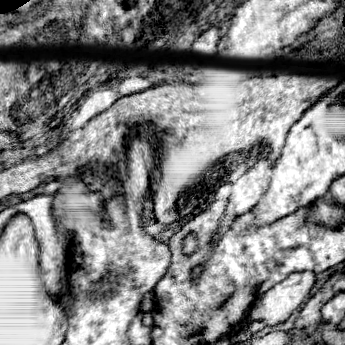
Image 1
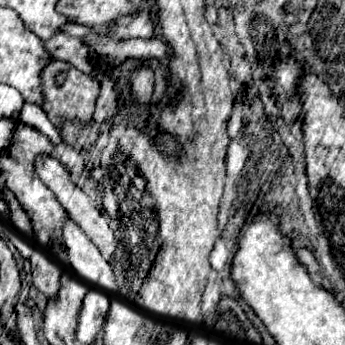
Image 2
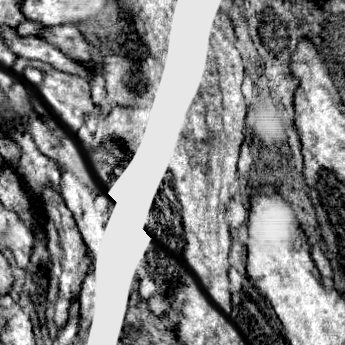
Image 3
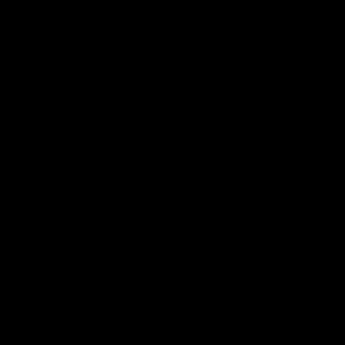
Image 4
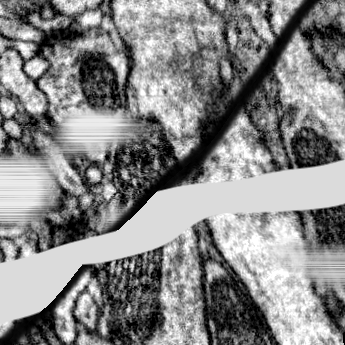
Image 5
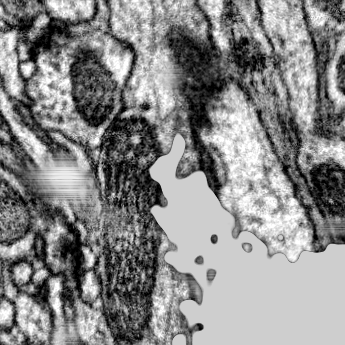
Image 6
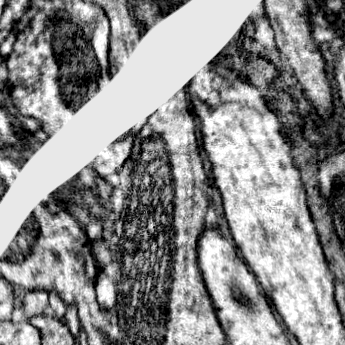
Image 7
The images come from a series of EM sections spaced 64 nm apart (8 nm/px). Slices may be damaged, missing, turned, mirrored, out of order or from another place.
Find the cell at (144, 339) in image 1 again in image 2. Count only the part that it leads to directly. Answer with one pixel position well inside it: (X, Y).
(6, 100)

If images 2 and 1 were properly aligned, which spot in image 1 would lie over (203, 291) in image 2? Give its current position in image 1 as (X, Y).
(262, 81)

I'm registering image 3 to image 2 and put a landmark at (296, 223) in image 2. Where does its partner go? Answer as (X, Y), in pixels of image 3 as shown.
(304, 217)

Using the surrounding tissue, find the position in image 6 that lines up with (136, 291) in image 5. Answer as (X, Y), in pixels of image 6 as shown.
(132, 277)

